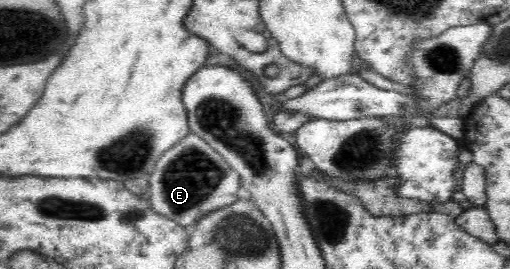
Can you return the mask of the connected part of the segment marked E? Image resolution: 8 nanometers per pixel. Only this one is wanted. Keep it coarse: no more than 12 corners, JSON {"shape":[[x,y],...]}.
{"shape":[[190,132],[148,180],[153,212],[191,230],[235,204],[240,174]]}

